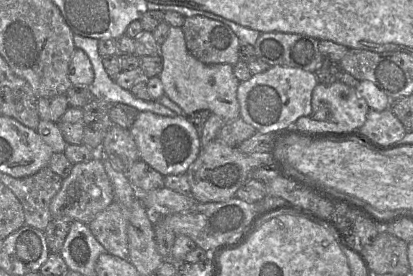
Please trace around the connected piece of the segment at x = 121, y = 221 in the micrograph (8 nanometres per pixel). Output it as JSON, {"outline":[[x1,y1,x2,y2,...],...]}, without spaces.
{"outline":[[113,201,87,225,108,254,128,259,128,220,129,211,123,205]]}

